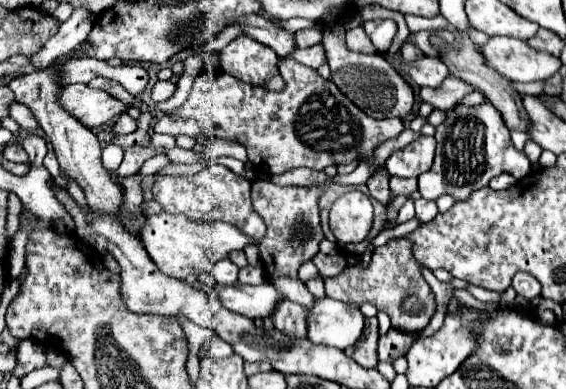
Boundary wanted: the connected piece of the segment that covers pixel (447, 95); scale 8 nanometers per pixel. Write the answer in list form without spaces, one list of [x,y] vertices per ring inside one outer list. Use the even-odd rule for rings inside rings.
[[[449,76],[447,82],[443,82],[443,86],[431,90],[431,88],[421,88],[421,98],[423,102],[433,104],[439,110],[451,110],[455,104],[459,104],[463,100],[463,96],[471,94],[475,88],[471,84],[467,84],[461,78],[453,78]]]

